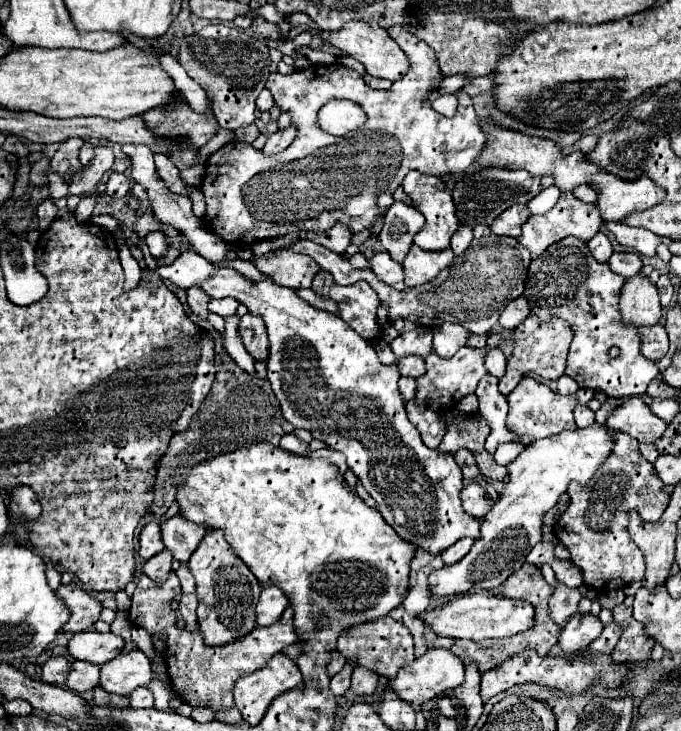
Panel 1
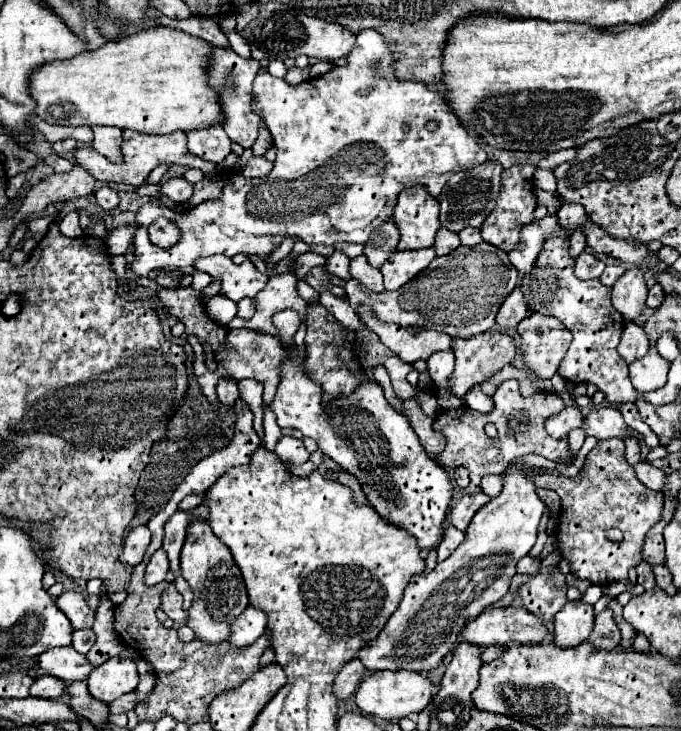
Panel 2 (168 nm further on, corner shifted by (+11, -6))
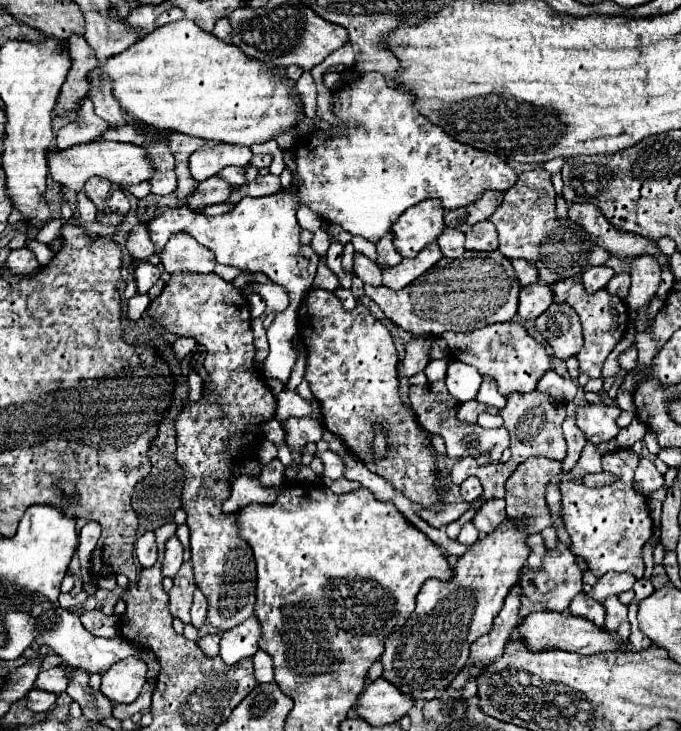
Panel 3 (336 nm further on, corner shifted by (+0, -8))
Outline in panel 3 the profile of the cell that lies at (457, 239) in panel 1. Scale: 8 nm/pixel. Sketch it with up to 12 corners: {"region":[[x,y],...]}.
{"region":[[445,228],[439,244],[445,258],[465,252],[465,234]]}

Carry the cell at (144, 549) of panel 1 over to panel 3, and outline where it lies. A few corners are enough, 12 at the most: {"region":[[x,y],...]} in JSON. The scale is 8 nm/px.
{"region":[[153,532],[135,542],[135,556],[143,568],[157,562],[157,542]]}

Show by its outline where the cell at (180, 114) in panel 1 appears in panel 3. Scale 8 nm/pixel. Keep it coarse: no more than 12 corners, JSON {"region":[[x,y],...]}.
{"region":[[87,142],[51,152],[53,180],[81,192],[91,176],[115,186],[149,180],[147,148]]}

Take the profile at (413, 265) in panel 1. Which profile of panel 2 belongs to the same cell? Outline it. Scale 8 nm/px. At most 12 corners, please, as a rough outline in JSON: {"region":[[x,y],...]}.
{"region":[[434,248],[392,252],[380,268],[398,290],[434,258]]}

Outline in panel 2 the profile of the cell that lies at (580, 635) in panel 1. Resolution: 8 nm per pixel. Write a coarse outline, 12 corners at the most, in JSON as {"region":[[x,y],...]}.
{"region":[[568,602],[554,620],[554,644],[582,644],[594,628],[594,608]]}

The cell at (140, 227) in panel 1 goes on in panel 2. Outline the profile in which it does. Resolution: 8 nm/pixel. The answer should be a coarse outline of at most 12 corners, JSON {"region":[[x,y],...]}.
{"region":[[134,226],[110,230],[106,240],[110,256],[132,248]]}

